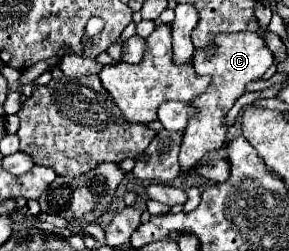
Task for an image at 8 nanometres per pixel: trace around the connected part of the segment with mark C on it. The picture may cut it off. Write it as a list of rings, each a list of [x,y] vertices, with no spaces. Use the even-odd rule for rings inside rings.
[[[239,32],[239,34],[221,34],[217,40],[213,40],[211,50],[195,52],[193,68],[197,76],[209,76],[211,84],[209,88],[195,100],[195,108],[199,110],[199,116],[193,118],[187,124],[187,130],[183,132],[181,152],[179,152],[179,164],[181,172],[187,174],[191,168],[209,152],[217,152],[227,144],[227,126],[225,118],[235,100],[245,94],[247,86],[259,78],[273,66],[273,54],[263,44],[263,38],[259,34],[251,32]]]

